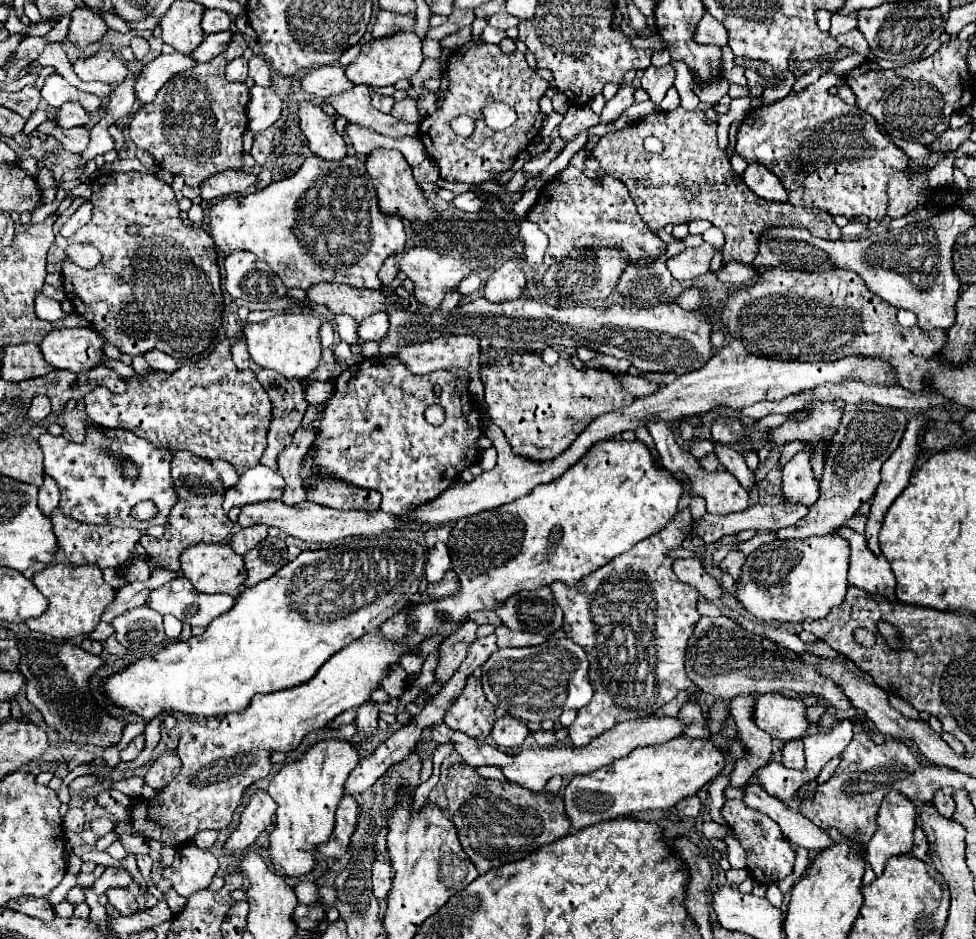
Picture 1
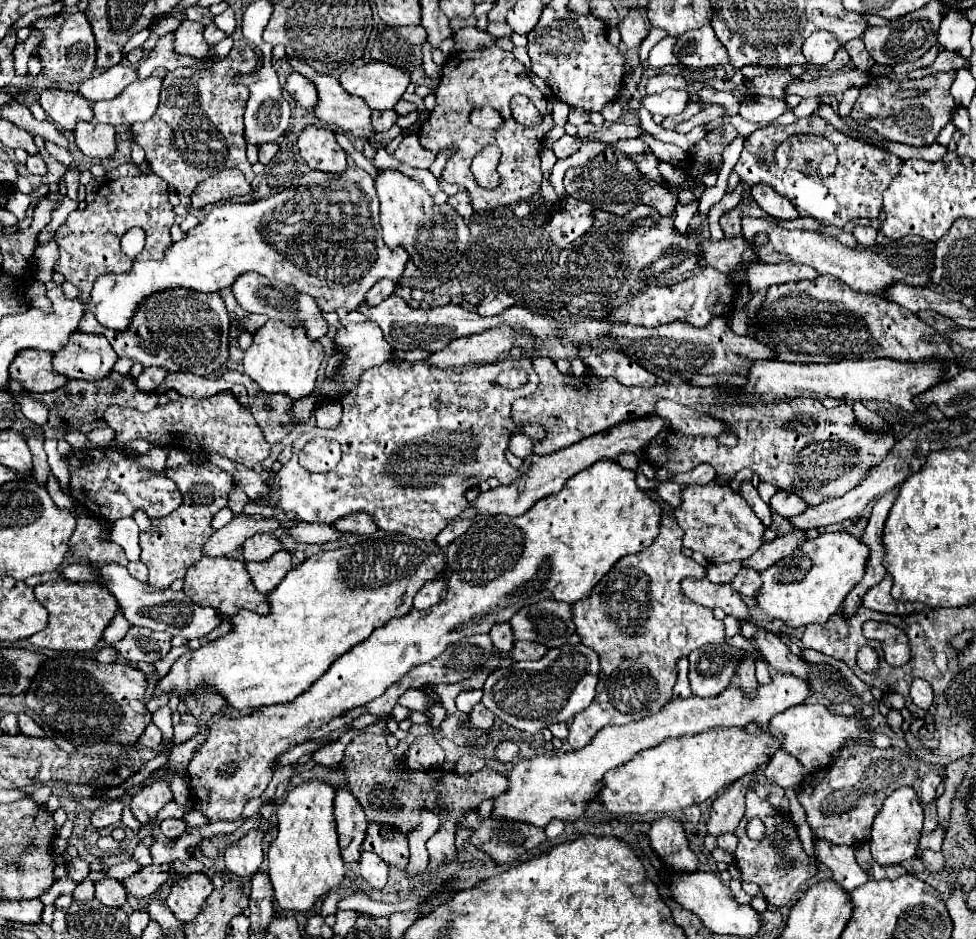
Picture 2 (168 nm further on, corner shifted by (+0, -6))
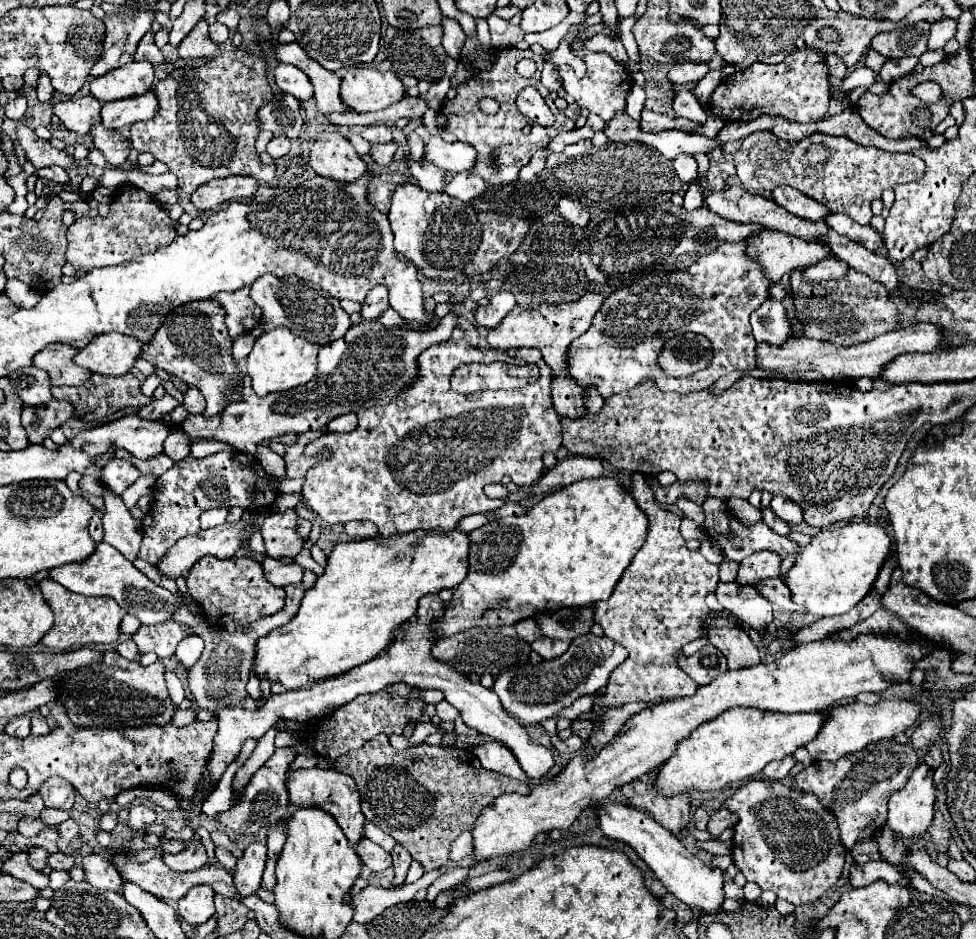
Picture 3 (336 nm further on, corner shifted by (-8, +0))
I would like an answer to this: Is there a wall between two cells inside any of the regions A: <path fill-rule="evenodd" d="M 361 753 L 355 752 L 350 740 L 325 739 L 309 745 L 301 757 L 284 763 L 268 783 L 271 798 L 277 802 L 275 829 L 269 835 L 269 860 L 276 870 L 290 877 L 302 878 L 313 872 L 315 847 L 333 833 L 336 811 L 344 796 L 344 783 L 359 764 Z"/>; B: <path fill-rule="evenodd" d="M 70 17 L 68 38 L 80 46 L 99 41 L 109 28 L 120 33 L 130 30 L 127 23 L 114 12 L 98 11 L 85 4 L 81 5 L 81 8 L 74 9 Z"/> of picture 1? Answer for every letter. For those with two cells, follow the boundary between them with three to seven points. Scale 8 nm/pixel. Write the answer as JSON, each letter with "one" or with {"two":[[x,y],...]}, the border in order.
{"A":"one","B":{"two":[[81,8],[84,7],[97,13],[110,27]]}}

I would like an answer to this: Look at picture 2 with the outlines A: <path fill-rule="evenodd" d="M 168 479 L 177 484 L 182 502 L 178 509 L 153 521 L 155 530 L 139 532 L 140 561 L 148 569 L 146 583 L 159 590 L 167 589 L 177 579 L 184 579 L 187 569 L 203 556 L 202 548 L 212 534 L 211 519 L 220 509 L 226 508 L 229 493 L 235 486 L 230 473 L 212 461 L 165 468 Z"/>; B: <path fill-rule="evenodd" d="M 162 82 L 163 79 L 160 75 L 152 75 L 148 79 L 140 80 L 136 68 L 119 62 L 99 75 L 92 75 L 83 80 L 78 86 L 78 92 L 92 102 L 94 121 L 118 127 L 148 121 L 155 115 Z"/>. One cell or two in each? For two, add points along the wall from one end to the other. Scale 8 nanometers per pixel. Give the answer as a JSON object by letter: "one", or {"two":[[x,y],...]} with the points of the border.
{"A":"one","B":{"two":[[137,79],[130,82],[112,98],[97,100],[92,104]]}}

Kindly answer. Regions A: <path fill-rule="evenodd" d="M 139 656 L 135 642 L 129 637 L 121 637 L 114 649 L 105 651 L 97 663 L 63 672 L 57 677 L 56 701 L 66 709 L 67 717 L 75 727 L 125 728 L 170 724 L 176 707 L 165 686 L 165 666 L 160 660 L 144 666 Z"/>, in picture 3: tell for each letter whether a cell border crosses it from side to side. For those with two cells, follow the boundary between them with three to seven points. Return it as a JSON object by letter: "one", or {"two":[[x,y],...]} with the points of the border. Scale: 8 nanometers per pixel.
{"A":{"two":[[113,650],[116,650],[127,659],[138,659]]}}

